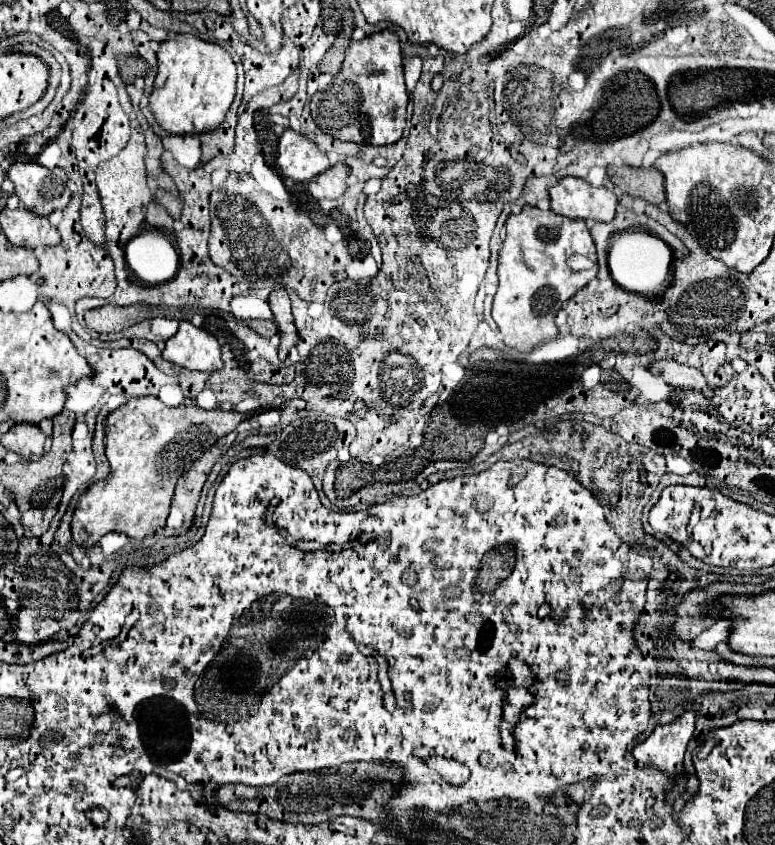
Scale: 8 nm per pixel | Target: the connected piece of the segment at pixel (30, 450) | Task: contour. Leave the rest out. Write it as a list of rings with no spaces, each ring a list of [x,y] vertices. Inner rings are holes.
[[[13,424],[3,436],[1,436],[1,444],[11,450],[17,452],[19,456],[33,460],[33,458],[41,458],[43,456],[43,444],[45,444],[45,434],[39,430],[37,424]]]

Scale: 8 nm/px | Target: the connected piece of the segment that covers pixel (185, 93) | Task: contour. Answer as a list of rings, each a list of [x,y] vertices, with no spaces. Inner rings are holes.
[[[193,34],[167,38],[157,52],[159,70],[149,98],[149,110],[157,124],[175,136],[215,132],[235,98],[235,62],[217,44],[203,42]]]

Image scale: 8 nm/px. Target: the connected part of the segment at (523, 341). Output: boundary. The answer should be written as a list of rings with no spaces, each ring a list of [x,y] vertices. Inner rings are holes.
[[[523,206],[523,212],[509,216],[505,226],[507,236],[499,252],[499,288],[493,298],[493,320],[507,346],[531,352],[539,342],[553,340],[559,334],[555,326],[557,312],[597,276],[595,244],[583,220],[569,220],[535,206]]]

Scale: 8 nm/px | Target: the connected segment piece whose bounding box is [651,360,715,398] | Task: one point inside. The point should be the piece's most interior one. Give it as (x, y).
(676, 375)

